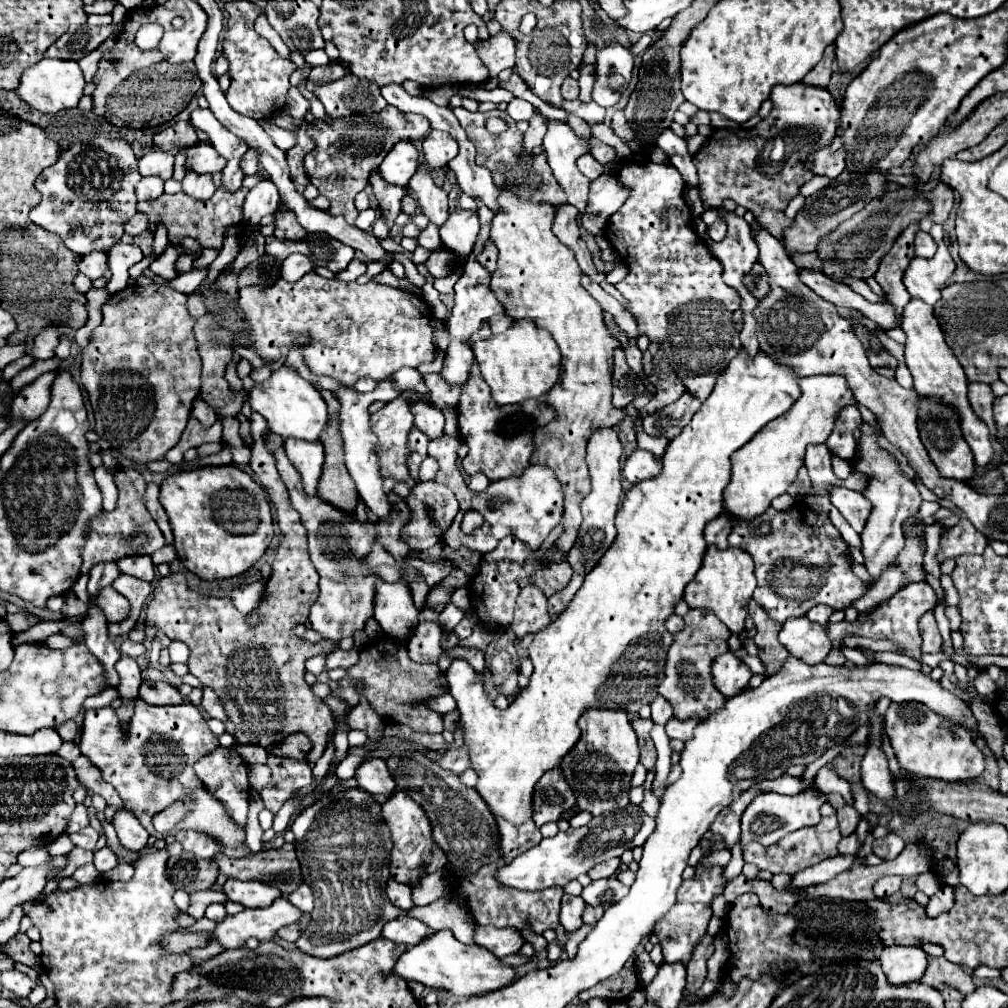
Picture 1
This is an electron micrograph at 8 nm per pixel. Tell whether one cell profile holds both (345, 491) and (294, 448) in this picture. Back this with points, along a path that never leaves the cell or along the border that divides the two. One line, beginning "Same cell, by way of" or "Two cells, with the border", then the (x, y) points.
Two cells, with the border (316, 494), (316, 492), (318, 491), (319, 479), (322, 475), (322, 468), (324, 463), (324, 447), (320, 440)

